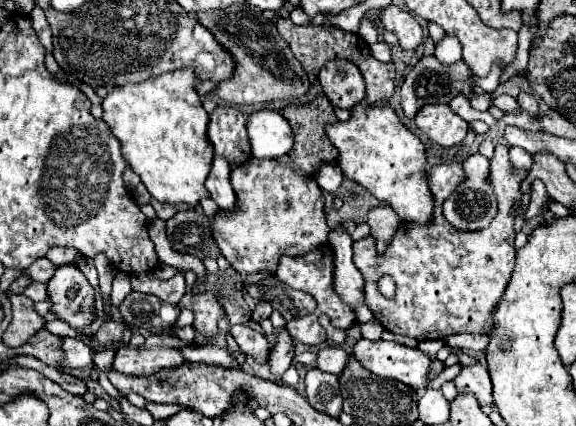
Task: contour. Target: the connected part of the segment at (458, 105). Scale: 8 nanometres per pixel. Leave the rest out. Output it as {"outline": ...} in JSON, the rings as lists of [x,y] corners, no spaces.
{"outline":[[[456,96],[448,106],[450,106],[458,116],[462,116],[466,122],[482,120],[482,122],[486,122],[488,126],[494,126],[494,124],[496,124],[496,120],[492,118],[490,112],[478,112],[478,110],[474,110],[474,108],[470,106],[470,102],[468,102],[466,98],[462,98],[462,96]]]}

